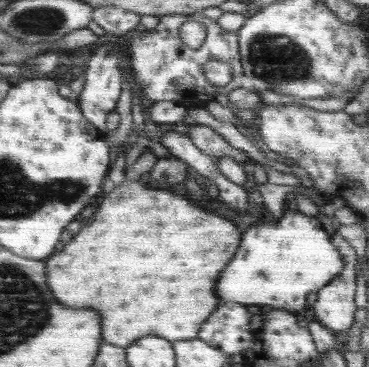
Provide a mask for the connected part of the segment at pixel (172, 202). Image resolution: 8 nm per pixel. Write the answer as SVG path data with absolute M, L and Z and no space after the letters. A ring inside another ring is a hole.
M123 179L121 185L103 198L97 212L93 213L93 221L82 227L79 233L69 236L71 241L63 251L46 259L47 269L51 269L51 291L65 305L93 307L101 311L102 337L107 343L126 348L147 333L172 342L195 339L202 324L221 307L219 303L223 303L215 295L215 285L225 265L233 259L241 235L243 233L233 221L215 215L183 195L163 189L147 189L138 181ZM135 219L139 223L153 221L153 231L133 231Z

